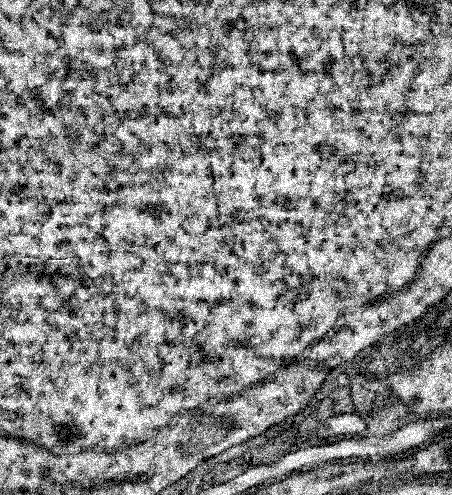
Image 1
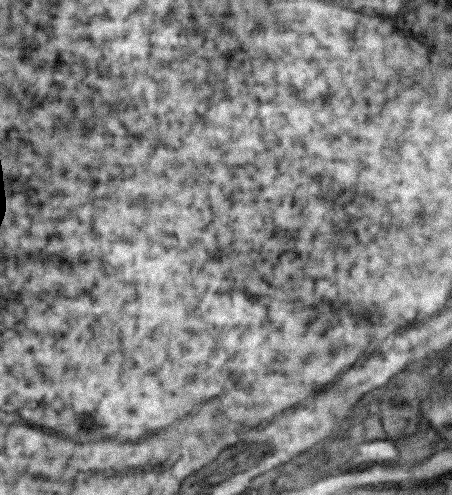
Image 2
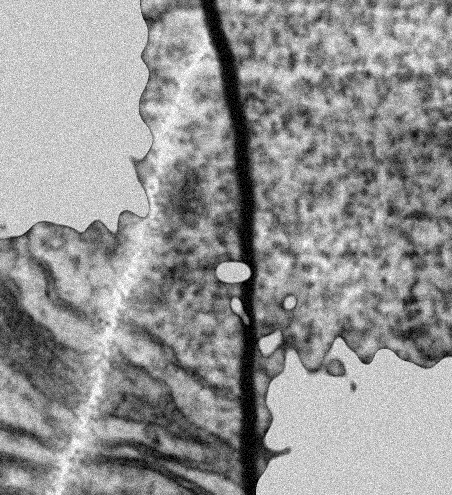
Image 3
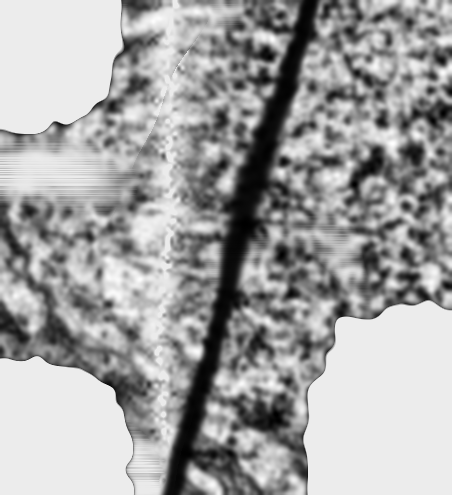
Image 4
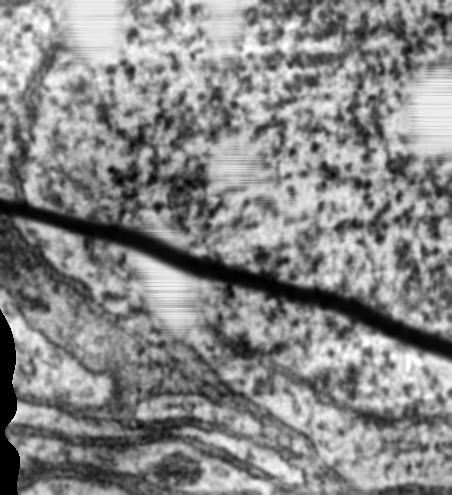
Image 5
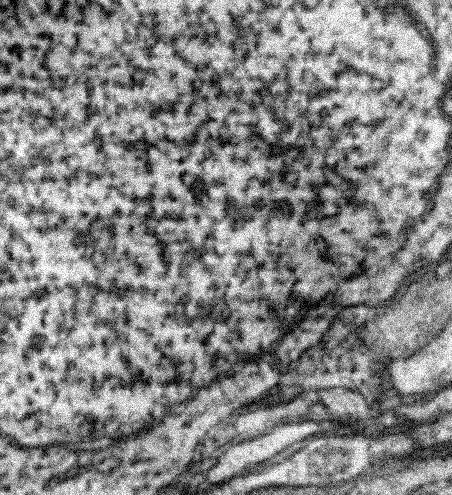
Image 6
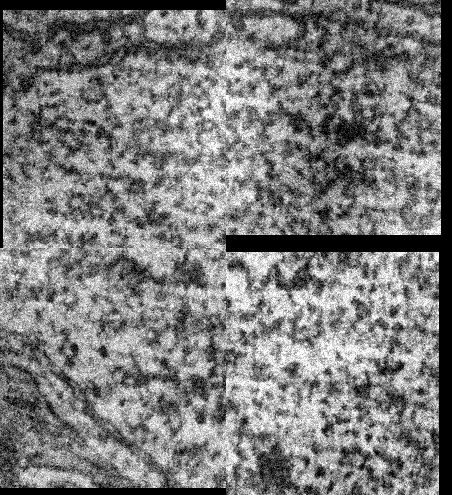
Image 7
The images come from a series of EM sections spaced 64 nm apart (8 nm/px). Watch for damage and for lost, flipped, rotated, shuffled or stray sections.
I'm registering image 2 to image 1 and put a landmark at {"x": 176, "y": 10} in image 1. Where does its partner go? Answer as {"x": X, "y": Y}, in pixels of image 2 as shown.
{"x": 174, "y": 42}

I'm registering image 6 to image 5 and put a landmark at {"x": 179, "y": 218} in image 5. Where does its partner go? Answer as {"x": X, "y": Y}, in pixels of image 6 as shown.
{"x": 289, "y": 176}

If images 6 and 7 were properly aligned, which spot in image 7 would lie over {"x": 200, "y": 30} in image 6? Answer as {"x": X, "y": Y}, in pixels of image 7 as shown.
{"x": 205, "y": 128}

